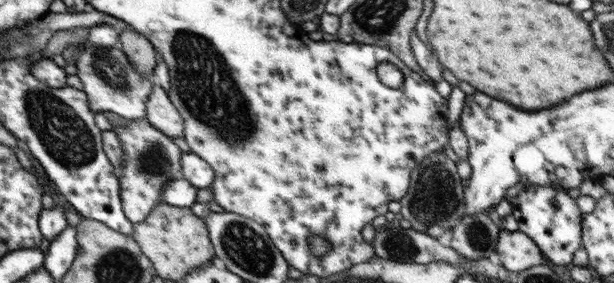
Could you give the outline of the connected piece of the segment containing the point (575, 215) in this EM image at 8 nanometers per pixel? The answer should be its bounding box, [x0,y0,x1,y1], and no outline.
[508,184,584,267]

